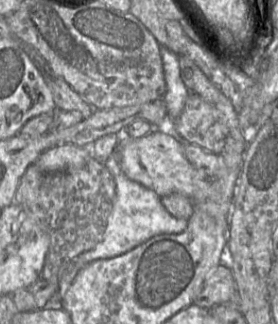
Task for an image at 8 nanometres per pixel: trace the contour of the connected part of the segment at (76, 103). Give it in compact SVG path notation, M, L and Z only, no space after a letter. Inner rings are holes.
M21 44L22 49L36 65L43 75L47 85L52 91L53 99L57 110L60 111L79 111L83 118L92 114L94 108L85 102L61 77L56 76L49 68L46 60L39 52L28 44Z

